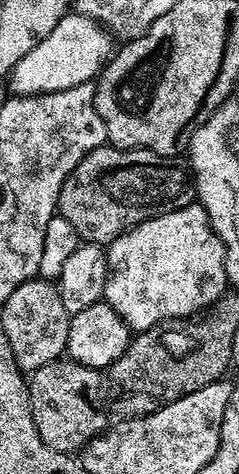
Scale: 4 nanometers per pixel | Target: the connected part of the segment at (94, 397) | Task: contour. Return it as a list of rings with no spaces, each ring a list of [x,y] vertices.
[[[62,358],[36,368],[28,377],[27,383],[29,409],[35,422],[35,430],[39,430],[39,438],[43,438],[43,442],[51,450],[68,454],[80,453],[86,444],[106,431],[106,385],[98,369],[87,368],[73,360]]]

